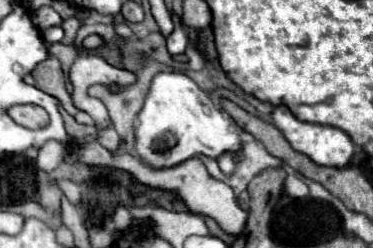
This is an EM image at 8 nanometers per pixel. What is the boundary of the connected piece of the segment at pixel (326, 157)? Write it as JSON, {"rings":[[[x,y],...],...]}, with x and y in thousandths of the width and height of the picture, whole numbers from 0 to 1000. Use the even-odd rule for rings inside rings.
{"rings":[[[751,423],[751,431],[735,440],[729,480],[735,480],[735,504],[761,536],[761,552],[772,560],[772,577],[794,609],[826,625],[842,657],[858,657],[869,673],[933,673],[933,657],[938,657],[938,641],[949,625],[949,577],[944,577],[944,560],[917,520],[885,512],[885,504],[847,504],[847,496],[804,488],[761,423]]]}

